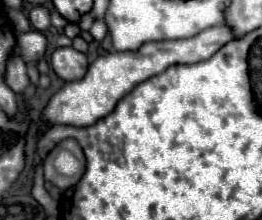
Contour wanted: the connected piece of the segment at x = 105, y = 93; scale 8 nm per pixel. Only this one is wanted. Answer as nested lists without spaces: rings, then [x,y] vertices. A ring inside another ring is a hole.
[[[223,23],[223,25],[215,25],[209,27],[189,39],[177,39],[177,41],[155,41],[155,43],[145,43],[135,51],[113,51],[107,55],[97,57],[91,65],[89,71],[83,79],[79,81],[71,81],[67,85],[63,85],[47,103],[43,117],[51,123],[61,123],[61,125],[73,125],[73,127],[89,127],[95,121],[99,121],[101,117],[109,115],[117,101],[127,95],[135,85],[139,85],[141,81],[163,73],[169,65],[177,65],[177,63],[199,63],[199,61],[207,61],[209,57],[213,57],[217,53],[217,49],[221,49],[225,43],[229,43],[231,39],[235,39],[235,33],[231,29],[231,25]]]

